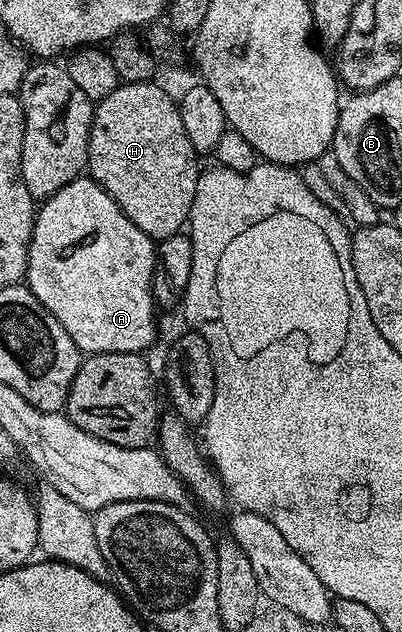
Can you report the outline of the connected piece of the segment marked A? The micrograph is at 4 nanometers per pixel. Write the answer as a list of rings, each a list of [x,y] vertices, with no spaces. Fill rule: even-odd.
[[[82,177],[63,185],[55,192],[50,199],[44,200],[36,208],[35,218],[33,220],[33,232],[29,242],[29,256],[25,266],[24,282],[27,284],[31,294],[40,301],[42,305],[67,329],[71,341],[83,353],[96,353],[98,351],[114,351],[115,353],[145,353],[148,347],[152,345],[153,338],[157,335],[157,315],[155,304],[153,302],[153,265],[155,262],[155,243],[150,239],[147,233],[140,231],[134,223],[119,209],[119,205],[110,195],[105,192],[92,177]]]

